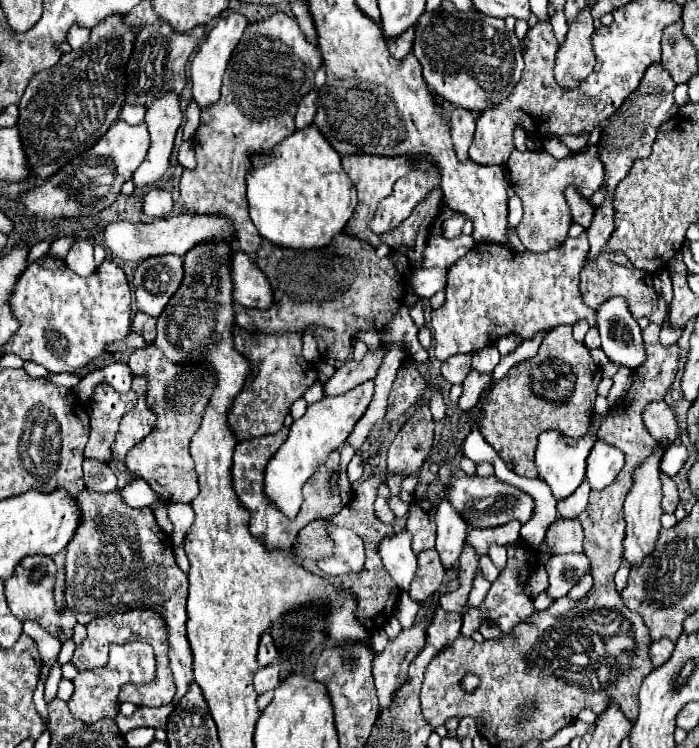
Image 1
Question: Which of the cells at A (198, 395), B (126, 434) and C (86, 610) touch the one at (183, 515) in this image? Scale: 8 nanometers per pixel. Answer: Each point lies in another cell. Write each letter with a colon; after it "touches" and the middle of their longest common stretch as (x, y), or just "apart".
A: touches (179, 502)
B: apart
C: touches (171, 541)

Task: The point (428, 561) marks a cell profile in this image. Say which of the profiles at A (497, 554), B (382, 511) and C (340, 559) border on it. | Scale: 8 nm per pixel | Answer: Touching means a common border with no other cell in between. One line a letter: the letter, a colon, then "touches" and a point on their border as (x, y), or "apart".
A: apart
B: apart
C: apart

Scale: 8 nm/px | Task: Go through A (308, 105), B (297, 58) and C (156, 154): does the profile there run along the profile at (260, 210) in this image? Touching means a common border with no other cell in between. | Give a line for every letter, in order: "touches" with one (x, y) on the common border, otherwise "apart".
A: touches (305, 126)
B: touches (245, 181)
C: apart

